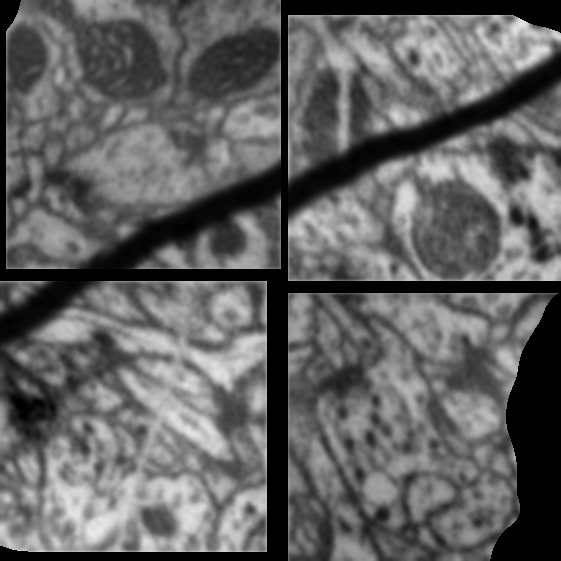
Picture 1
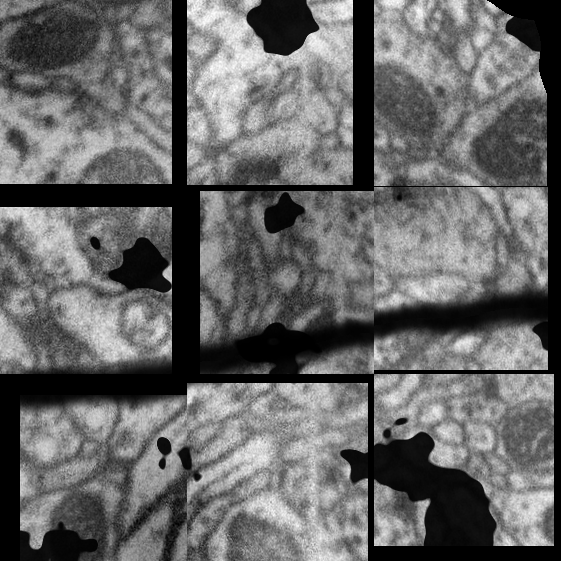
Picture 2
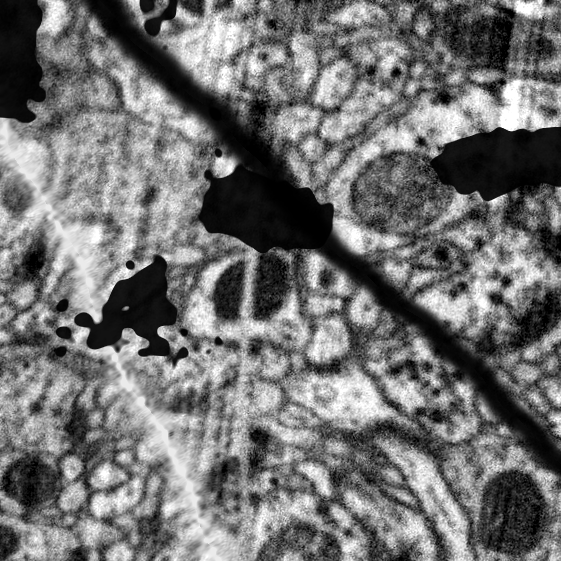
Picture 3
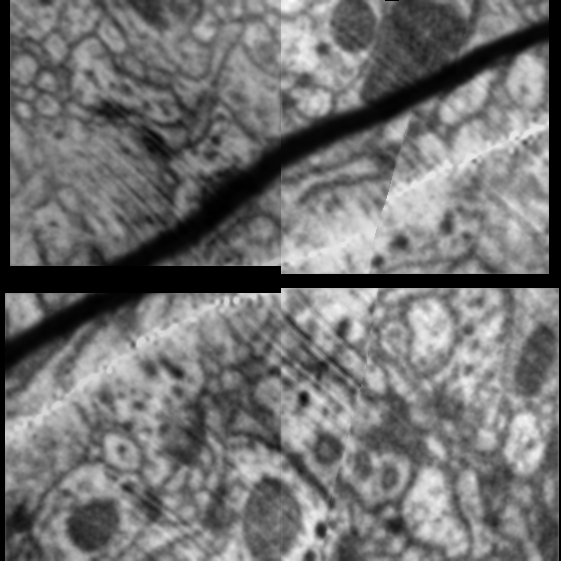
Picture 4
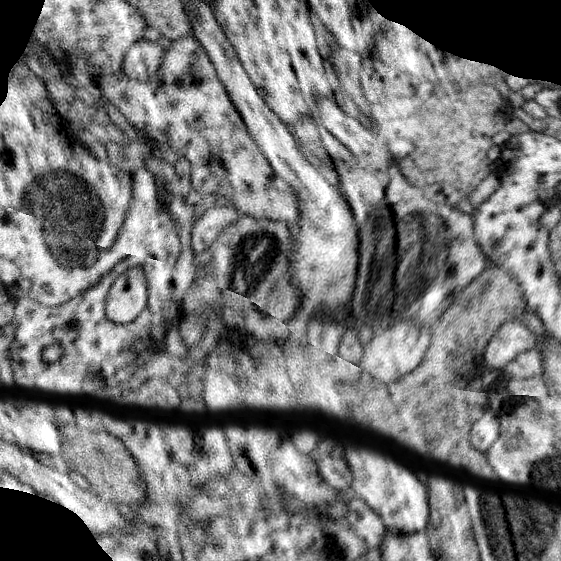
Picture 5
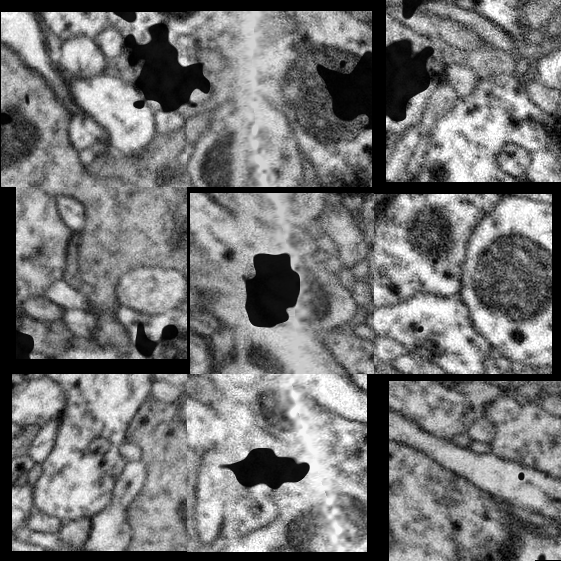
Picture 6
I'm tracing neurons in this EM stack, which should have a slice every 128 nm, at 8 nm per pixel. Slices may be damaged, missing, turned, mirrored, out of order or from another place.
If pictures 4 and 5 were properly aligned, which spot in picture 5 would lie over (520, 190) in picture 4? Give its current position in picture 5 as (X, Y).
(270, 528)

